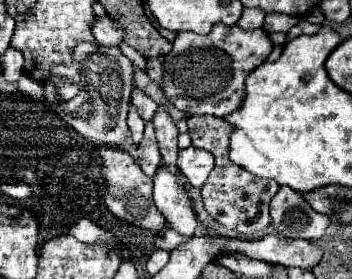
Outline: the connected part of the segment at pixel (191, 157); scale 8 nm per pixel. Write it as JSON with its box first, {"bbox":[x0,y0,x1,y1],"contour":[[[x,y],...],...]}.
{"bbox":[177,145,215,187],"contour":[[[193,145],[179,151],[177,167],[179,167],[181,175],[185,175],[185,179],[189,181],[191,187],[201,187],[205,183],[205,179],[209,177],[213,165],[215,165],[215,157],[209,151],[197,149]]]}

